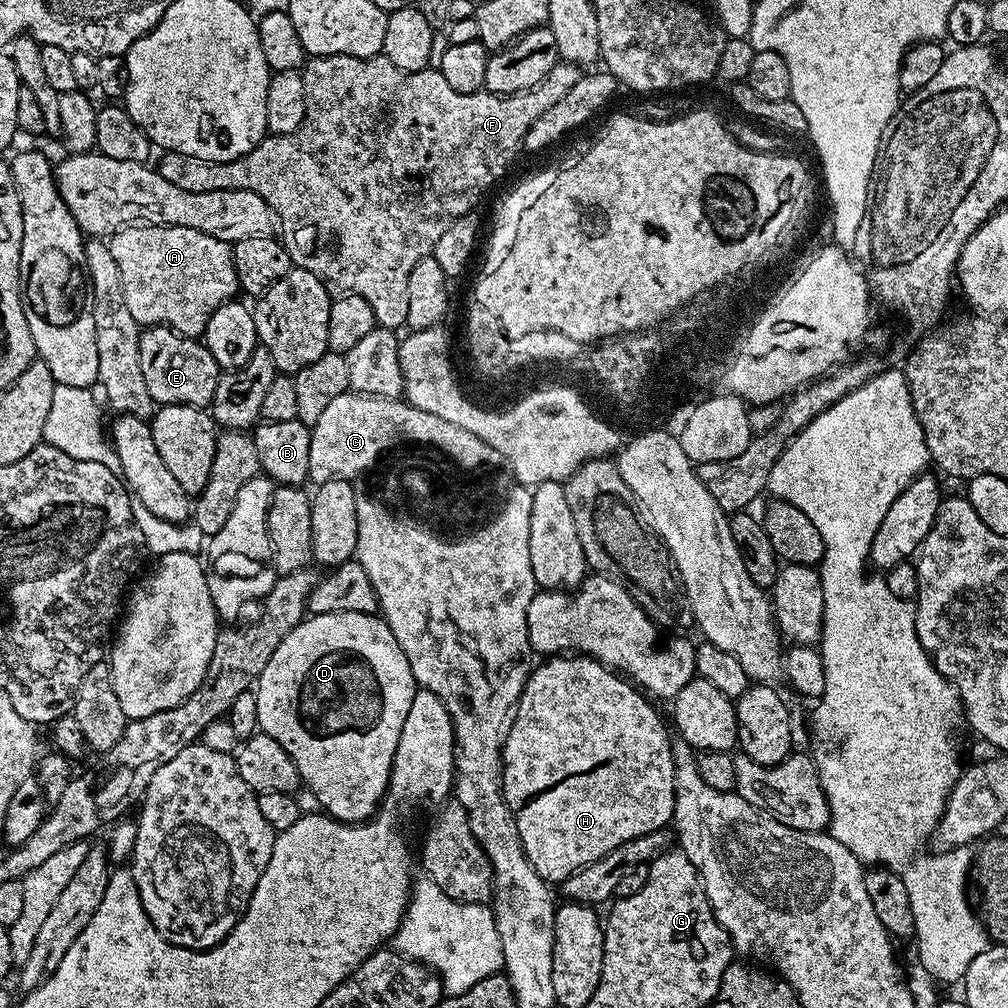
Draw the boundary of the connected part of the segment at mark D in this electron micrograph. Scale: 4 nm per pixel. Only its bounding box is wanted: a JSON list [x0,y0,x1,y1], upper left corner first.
[254,612,418,824]

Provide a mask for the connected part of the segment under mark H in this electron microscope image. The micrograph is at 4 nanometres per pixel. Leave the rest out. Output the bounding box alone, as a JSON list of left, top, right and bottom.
[504,654,676,882]

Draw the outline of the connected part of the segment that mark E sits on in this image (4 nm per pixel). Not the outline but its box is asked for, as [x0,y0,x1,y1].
[138,326,222,405]

